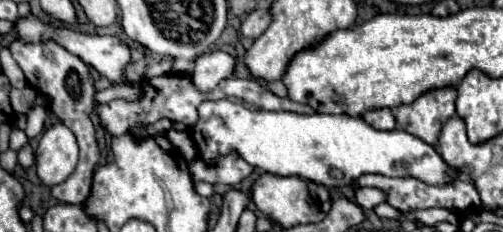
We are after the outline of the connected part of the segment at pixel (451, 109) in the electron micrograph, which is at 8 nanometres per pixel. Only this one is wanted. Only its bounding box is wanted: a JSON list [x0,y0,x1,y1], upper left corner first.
[397,87,455,145]

